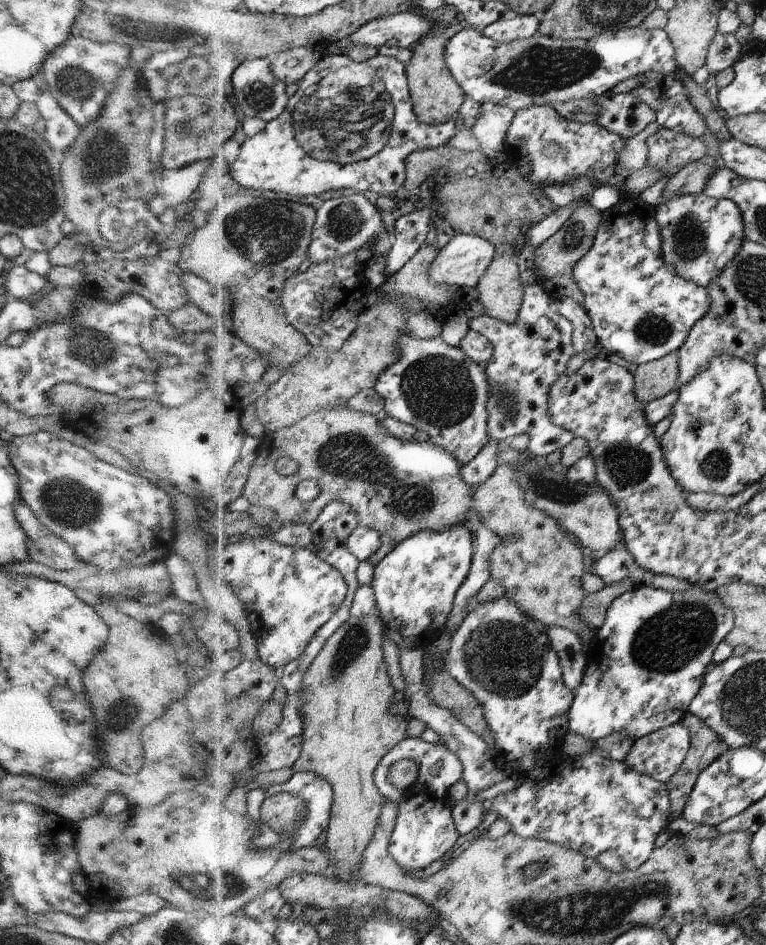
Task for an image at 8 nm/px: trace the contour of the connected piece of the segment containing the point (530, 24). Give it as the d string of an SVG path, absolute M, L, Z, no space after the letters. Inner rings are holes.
M514 14L500 18L496 22L482 28L482 34L494 40L509 43L518 39L534 36L539 30L540 20L535 15Z

